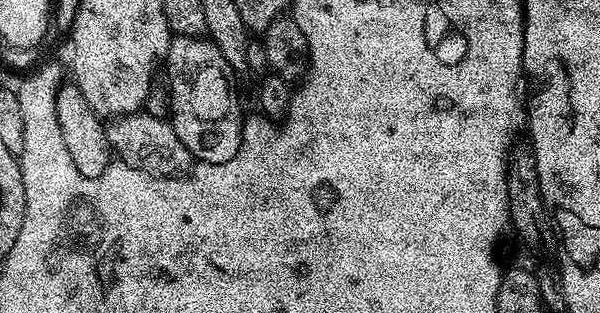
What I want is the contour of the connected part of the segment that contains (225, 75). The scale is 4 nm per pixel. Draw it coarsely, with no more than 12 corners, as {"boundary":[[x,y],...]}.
{"boundary":[[172,36],[169,120],[192,158],[234,162],[236,74],[206,36]]}

